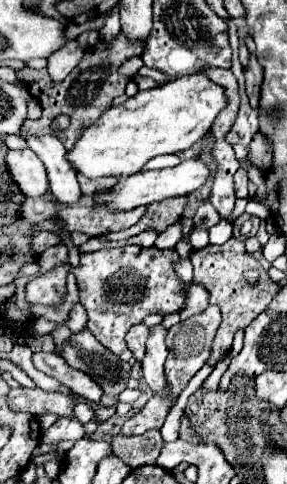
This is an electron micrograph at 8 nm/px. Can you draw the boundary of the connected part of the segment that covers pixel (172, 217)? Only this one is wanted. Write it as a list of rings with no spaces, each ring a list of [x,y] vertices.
[[[178,196],[178,198],[170,198],[170,200],[164,200],[164,202],[156,202],[152,206],[147,206],[146,214],[138,220],[138,224],[134,224],[132,228],[128,230],[122,230],[122,232],[110,232],[106,234],[108,240],[124,240],[124,238],[130,238],[138,232],[142,232],[144,228],[156,228],[158,232],[162,232],[166,226],[174,224],[184,208],[188,206],[188,196]]]

